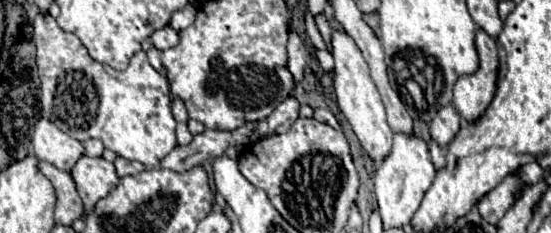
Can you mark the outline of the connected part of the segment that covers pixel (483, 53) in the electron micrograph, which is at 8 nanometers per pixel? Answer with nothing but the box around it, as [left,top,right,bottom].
[453,29,497,121]

